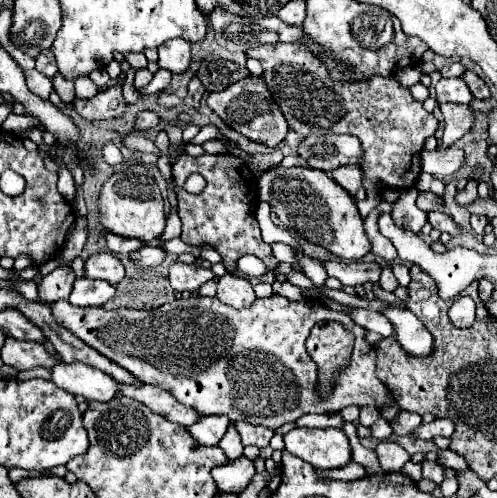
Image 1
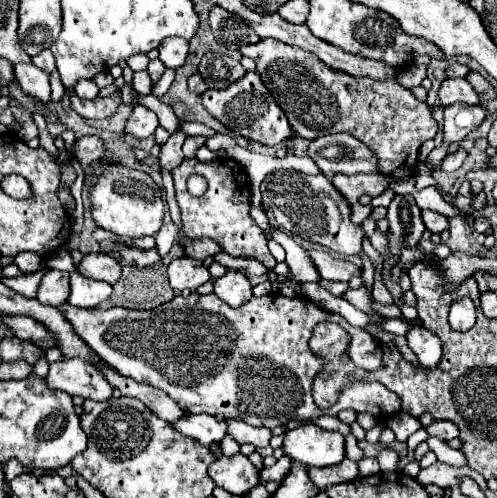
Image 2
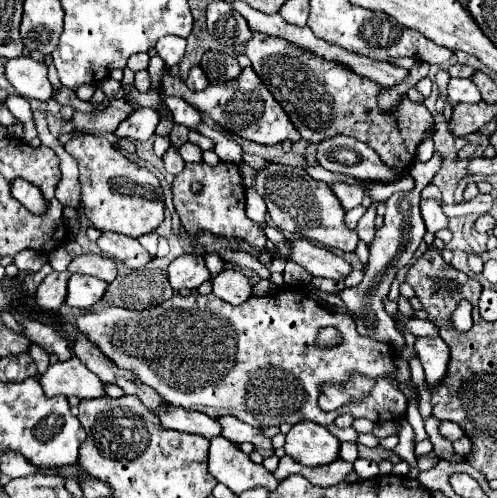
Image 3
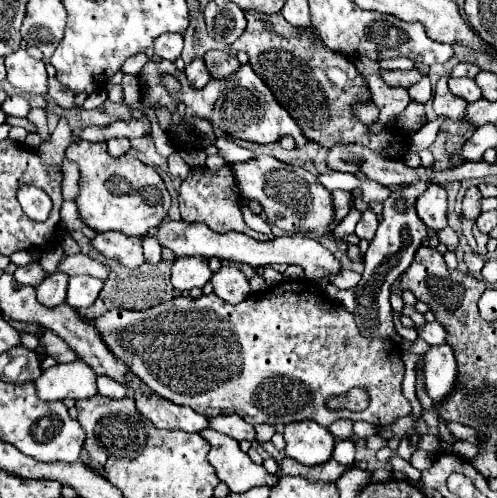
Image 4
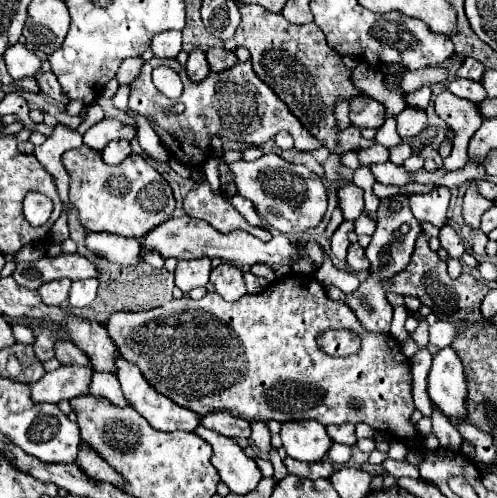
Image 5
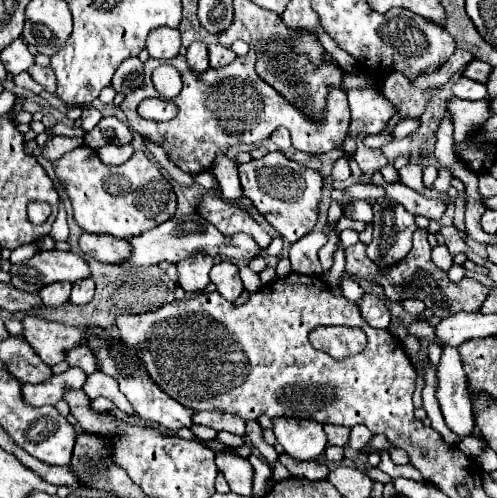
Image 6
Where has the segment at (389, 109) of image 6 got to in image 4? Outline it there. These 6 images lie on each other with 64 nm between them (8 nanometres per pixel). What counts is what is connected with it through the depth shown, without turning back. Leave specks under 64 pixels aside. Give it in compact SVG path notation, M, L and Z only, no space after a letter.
M368 102L368 104L354 104L354 112L356 112L356 116L360 116L364 120L364 124L372 124L372 122L378 120L378 108L372 102Z

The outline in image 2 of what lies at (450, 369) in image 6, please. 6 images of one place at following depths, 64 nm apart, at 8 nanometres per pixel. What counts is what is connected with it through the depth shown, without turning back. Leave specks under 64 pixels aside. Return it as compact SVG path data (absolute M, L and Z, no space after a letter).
M414 320L414 324L406 332L406 342L410 350L416 354L418 362L426 368L432 368L438 364L442 356L442 344L440 338L434 336L430 330L426 330L422 324Z

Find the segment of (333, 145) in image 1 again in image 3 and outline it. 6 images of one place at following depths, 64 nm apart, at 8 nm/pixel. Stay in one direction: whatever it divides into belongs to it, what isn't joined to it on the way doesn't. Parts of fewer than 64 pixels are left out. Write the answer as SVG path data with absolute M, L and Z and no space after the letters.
M332 136L318 142L316 160L330 172L354 176L358 180L396 180L396 172L384 168L384 162L370 146L348 136Z

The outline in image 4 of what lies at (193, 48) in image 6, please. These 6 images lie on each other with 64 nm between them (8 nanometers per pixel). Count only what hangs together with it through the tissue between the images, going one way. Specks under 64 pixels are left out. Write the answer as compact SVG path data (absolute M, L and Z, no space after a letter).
M200 58L192 60L192 64L190 64L190 66L186 66L186 68L184 68L184 72L186 72L188 84L190 84L192 88L204 88L204 86L210 82L208 70L204 68L204 60L200 60Z

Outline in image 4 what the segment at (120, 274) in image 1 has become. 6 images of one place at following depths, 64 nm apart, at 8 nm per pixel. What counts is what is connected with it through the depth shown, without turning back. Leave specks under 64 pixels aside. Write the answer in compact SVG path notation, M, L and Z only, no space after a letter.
M74 254L74 256L66 256L60 264L58 264L60 272L66 272L68 276L76 276L76 274L90 274L94 278L106 280L110 276L110 268L86 254Z

